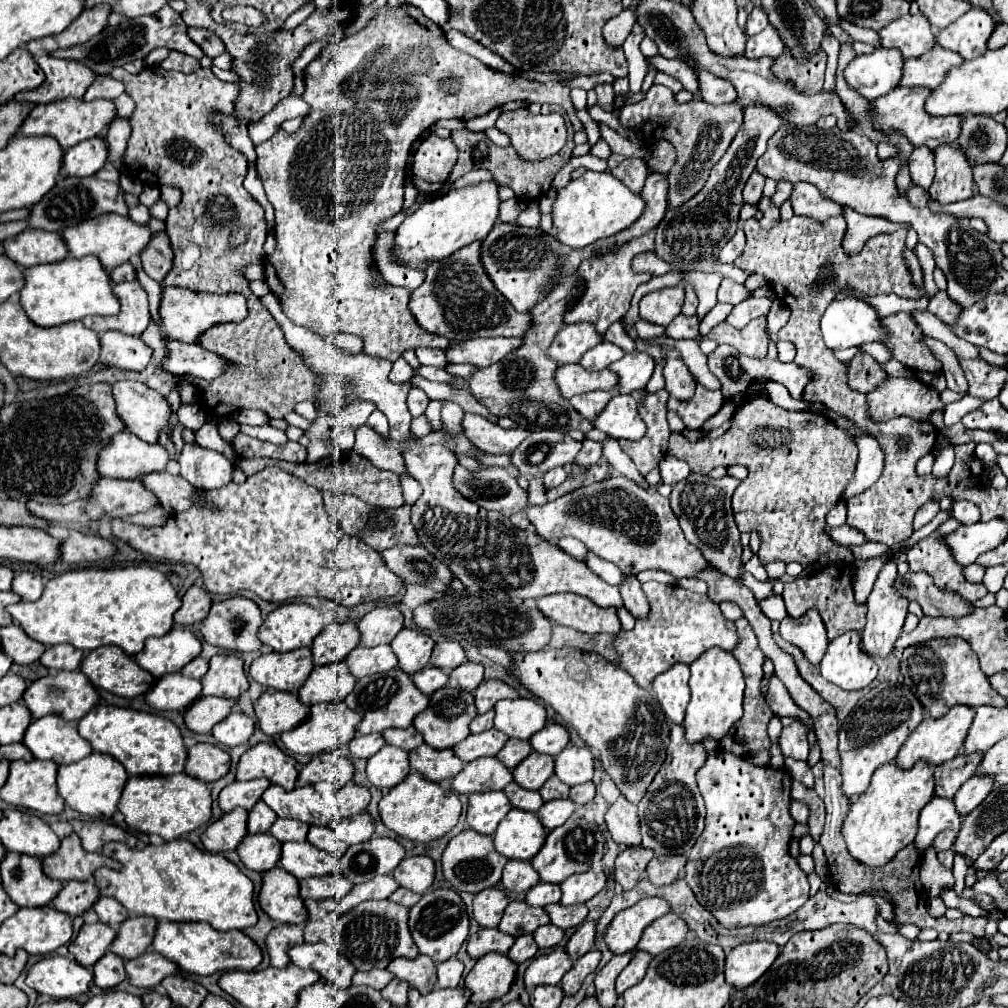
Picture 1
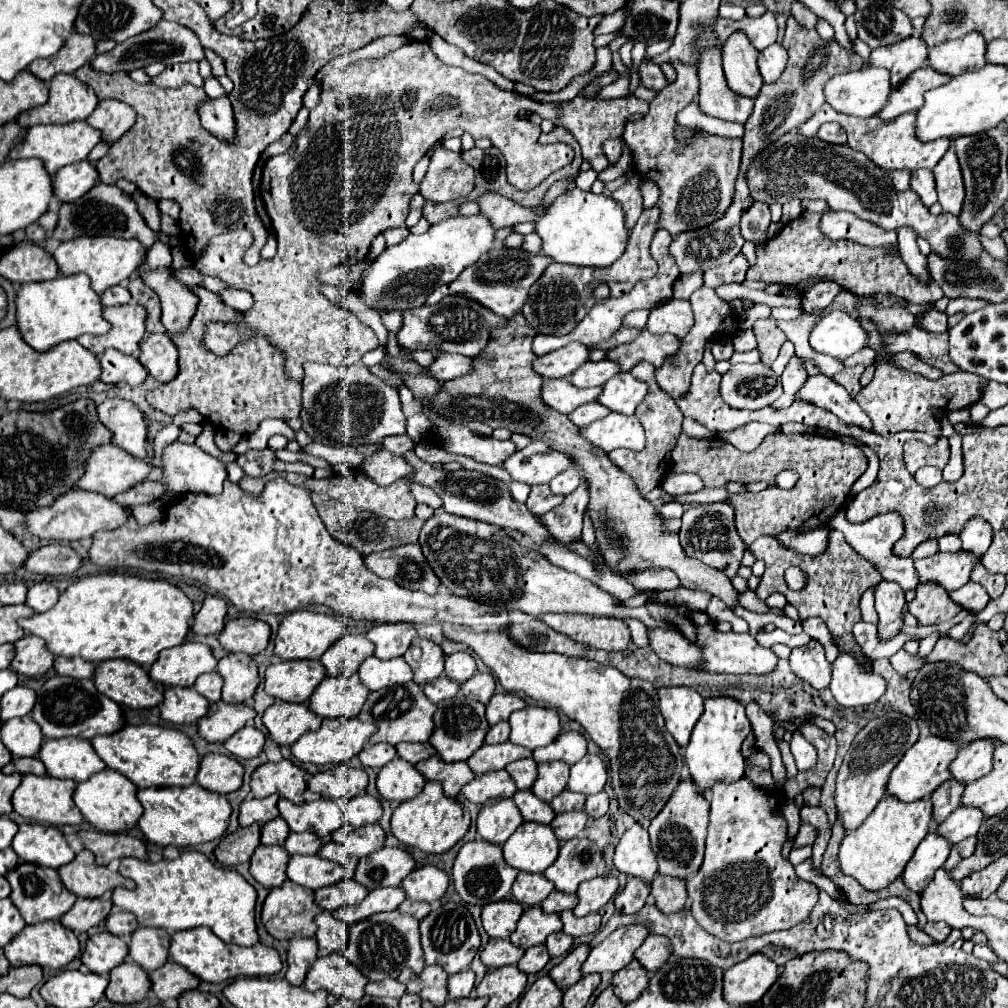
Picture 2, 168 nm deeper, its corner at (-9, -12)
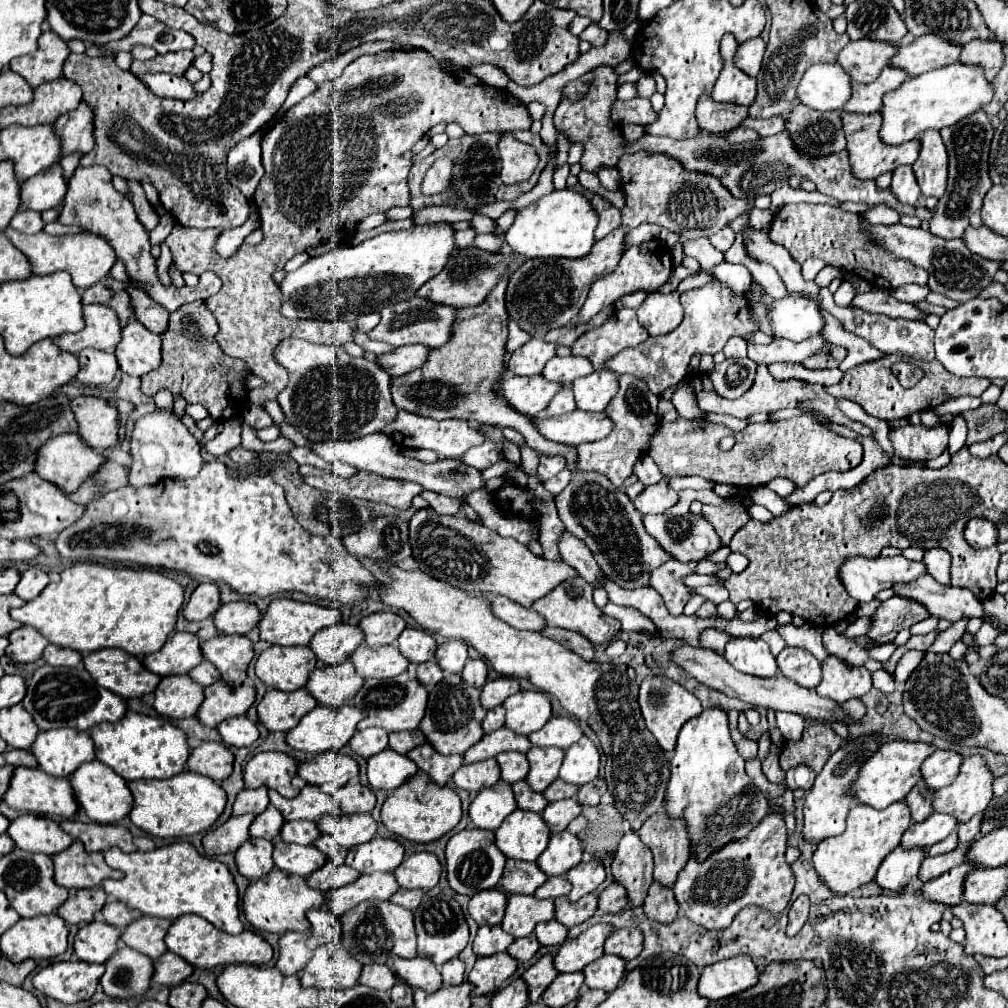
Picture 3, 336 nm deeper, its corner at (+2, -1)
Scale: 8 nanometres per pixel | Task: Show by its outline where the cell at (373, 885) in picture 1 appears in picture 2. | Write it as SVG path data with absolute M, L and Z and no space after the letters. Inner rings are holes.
M397 886L397 888L375 888L367 894L363 904L355 904L355 908L339 908L335 914L341 914L339 916L341 920L345 920L347 924L353 924L353 922L365 920L377 912L397 910L405 898L407 898L407 894L401 886Z

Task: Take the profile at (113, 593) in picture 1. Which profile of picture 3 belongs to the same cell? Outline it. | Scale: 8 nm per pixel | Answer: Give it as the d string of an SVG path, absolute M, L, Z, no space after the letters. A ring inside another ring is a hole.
M97 562L76 563L60 573L60 581L50 583L36 599L20 609L12 609L12 619L38 629L52 645L72 647L80 653L98 651L104 647L120 647L130 655L148 655L160 649L166 637L174 631L178 611L184 603L184 589L174 579L151 569L98 565Z

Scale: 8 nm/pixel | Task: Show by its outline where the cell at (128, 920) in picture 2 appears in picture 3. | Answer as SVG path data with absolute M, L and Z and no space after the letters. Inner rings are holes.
M112 901L112 903L106 903L102 907L102 915L104 919L114 925L114 927L126 927L132 919L134 919L134 913L128 905L120 903L120 901Z

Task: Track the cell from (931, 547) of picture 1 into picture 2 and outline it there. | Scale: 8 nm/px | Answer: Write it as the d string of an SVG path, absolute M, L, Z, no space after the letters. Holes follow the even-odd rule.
M919 584L915 600L909 604L909 612L917 618L919 626L951 620L959 610L961 608L953 604L947 592L937 584Z

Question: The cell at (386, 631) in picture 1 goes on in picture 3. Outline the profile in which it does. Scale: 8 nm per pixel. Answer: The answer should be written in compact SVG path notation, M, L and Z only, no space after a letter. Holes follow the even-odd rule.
M392 611L372 613L360 621L360 629L366 635L366 645L372 649L394 643L404 631L404 627L406 627L406 621Z

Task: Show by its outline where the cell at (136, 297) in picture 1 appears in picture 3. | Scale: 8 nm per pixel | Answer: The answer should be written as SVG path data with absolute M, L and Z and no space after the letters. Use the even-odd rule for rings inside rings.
M84 305L84 321L86 327L78 333L64 333L58 337L58 345L64 351L72 351L78 355L86 347L102 349L102 351L114 351L122 325L116 315L116 311L110 305Z

